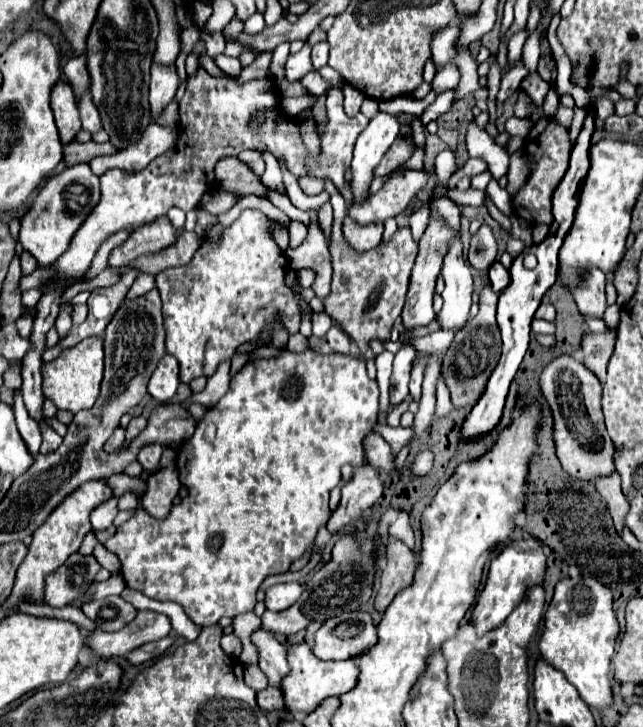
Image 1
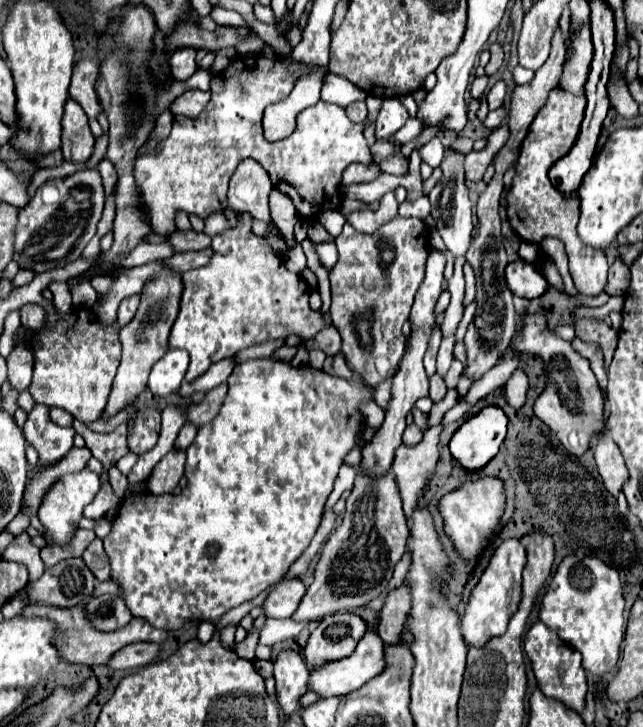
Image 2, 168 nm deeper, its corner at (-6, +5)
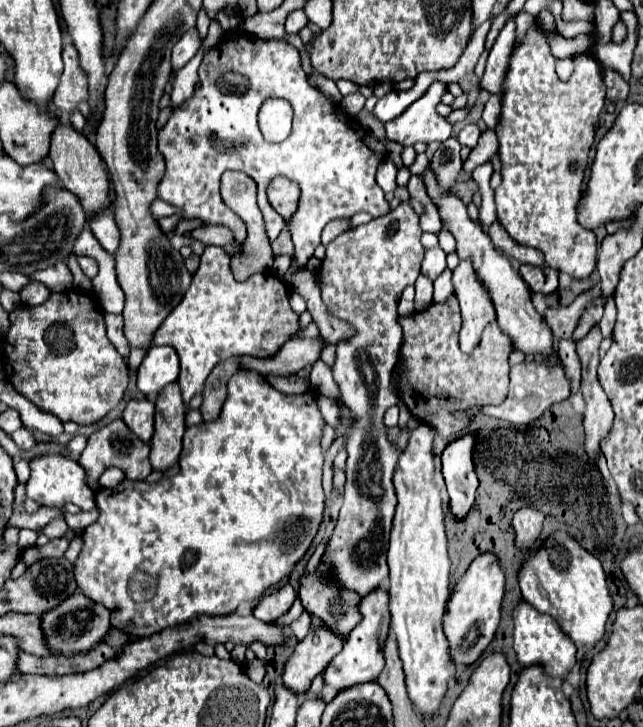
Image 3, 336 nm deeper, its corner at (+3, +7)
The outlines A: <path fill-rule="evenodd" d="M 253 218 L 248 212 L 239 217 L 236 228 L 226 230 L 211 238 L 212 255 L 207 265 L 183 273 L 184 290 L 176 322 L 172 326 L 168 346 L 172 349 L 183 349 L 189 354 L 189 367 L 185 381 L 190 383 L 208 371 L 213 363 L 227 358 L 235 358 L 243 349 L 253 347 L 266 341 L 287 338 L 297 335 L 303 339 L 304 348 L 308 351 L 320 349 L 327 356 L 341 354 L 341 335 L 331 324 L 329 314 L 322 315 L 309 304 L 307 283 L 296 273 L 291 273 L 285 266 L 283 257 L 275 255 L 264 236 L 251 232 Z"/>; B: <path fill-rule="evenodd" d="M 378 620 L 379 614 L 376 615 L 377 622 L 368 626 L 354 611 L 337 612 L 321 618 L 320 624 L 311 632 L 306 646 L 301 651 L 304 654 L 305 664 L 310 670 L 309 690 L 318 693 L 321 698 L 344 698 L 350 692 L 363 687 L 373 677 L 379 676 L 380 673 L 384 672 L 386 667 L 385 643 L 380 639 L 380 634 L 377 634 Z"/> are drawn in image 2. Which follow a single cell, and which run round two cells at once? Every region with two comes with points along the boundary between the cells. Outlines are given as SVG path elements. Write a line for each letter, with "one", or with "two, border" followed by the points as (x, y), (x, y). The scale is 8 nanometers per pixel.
A: two, border (330, 324), (322, 326), (312, 336), (303, 340)
B: two, border (369, 626), (350, 654), (325, 662), (321, 666), (310, 670)

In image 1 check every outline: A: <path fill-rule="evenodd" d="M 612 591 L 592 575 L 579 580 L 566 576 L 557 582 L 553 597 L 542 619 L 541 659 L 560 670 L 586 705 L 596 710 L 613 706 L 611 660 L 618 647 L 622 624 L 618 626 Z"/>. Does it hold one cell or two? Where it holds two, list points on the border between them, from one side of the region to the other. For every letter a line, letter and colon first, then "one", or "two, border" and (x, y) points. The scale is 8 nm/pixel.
A: one

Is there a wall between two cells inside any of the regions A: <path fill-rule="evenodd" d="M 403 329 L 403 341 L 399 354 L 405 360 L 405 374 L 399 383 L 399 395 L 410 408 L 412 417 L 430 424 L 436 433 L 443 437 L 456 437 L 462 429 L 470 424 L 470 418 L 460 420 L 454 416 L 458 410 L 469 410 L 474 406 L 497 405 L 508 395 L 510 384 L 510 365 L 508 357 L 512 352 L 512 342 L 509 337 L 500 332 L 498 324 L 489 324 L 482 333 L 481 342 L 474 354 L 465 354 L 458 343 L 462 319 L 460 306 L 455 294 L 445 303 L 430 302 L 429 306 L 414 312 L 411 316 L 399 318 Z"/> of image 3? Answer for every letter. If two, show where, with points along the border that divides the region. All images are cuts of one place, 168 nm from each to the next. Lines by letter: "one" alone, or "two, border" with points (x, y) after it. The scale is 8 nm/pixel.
A: one

